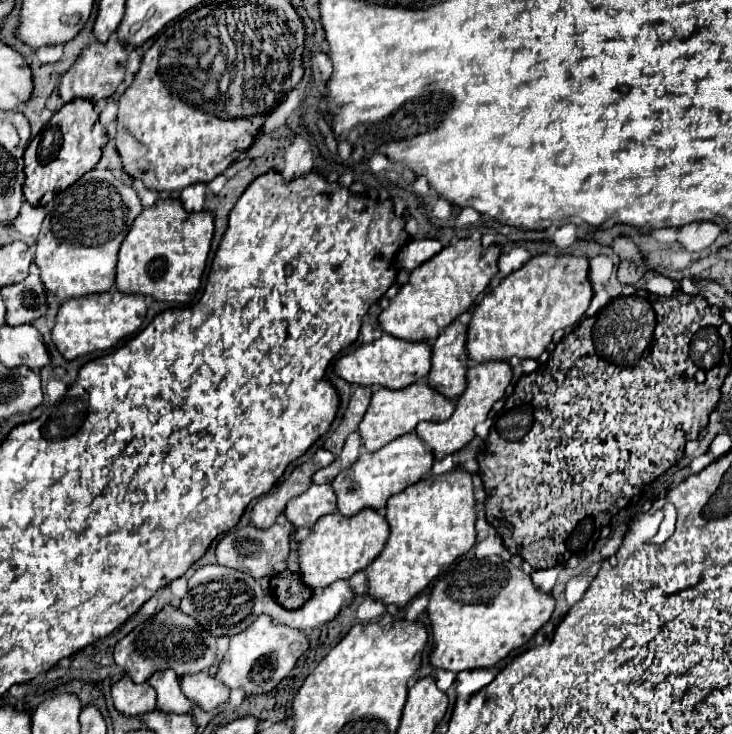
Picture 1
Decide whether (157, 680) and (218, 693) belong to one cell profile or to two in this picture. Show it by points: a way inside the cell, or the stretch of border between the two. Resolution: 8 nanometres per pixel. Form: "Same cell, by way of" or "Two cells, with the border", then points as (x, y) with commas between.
Two cells, with the border (179, 677), (179, 683), (182, 692), (188, 697), (188, 700), (191, 700), (195, 704), (195, 706)

